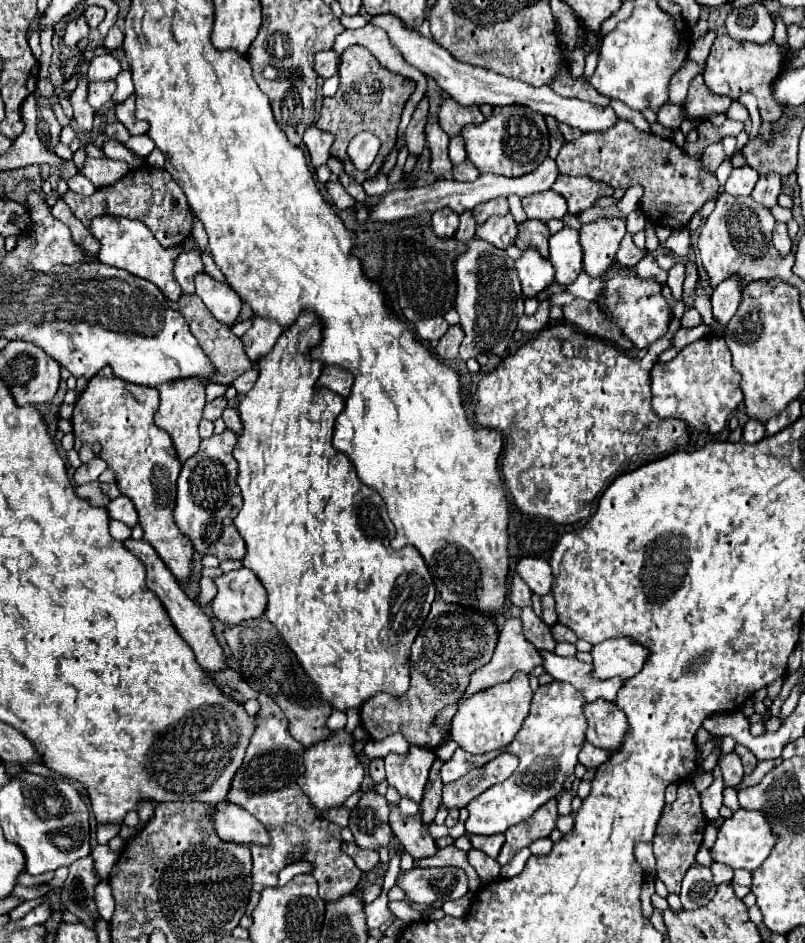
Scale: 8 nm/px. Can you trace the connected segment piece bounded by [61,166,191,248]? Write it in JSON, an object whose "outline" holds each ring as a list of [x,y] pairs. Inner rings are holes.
{"outline":[[[141,166],[137,170],[129,170],[119,182],[99,188],[91,198],[83,198],[75,192],[67,192],[61,196],[61,200],[71,208],[71,212],[87,226],[91,218],[109,214],[109,216],[125,216],[125,218],[137,218],[141,220],[159,240],[163,248],[179,246],[189,234],[191,234],[191,214],[187,198],[183,196],[183,190],[175,184],[171,174],[163,168],[153,166]]]}

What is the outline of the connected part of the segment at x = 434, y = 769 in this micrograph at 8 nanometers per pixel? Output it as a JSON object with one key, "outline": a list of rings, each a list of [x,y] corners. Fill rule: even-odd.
{"outline":[[[437,758],[431,766],[431,772],[429,772],[429,782],[425,786],[425,796],[423,796],[423,802],[421,802],[421,818],[423,822],[433,822],[435,814],[437,814],[437,808],[441,804],[441,788],[443,788],[443,782],[441,782],[441,776],[439,776],[439,768],[441,768],[441,760]]]}

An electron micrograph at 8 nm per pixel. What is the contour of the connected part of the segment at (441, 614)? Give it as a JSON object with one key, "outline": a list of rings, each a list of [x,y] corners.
{"outline":[[[435,598],[429,616],[425,618],[423,628],[419,630],[411,646],[409,692],[399,698],[385,698],[381,694],[367,700],[367,704],[363,704],[363,708],[359,710],[363,728],[373,740],[383,740],[399,732],[409,744],[427,748],[439,746],[447,734],[435,732],[435,728],[431,728],[431,720],[443,706],[459,700],[459,696],[469,684],[469,676],[491,660],[493,650],[497,646],[497,638],[499,628],[491,612],[481,612],[477,608],[465,608],[459,604],[445,604],[443,600]]]}

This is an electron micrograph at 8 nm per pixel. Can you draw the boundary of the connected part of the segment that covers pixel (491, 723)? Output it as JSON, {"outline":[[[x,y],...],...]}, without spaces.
{"outline":[[[517,672],[505,684],[497,684],[489,690],[477,692],[475,696],[471,696],[471,700],[465,700],[463,708],[459,708],[459,714],[455,714],[451,722],[451,738],[469,754],[483,754],[507,746],[527,718],[531,696],[533,692],[529,688],[529,678],[521,672]]]}

